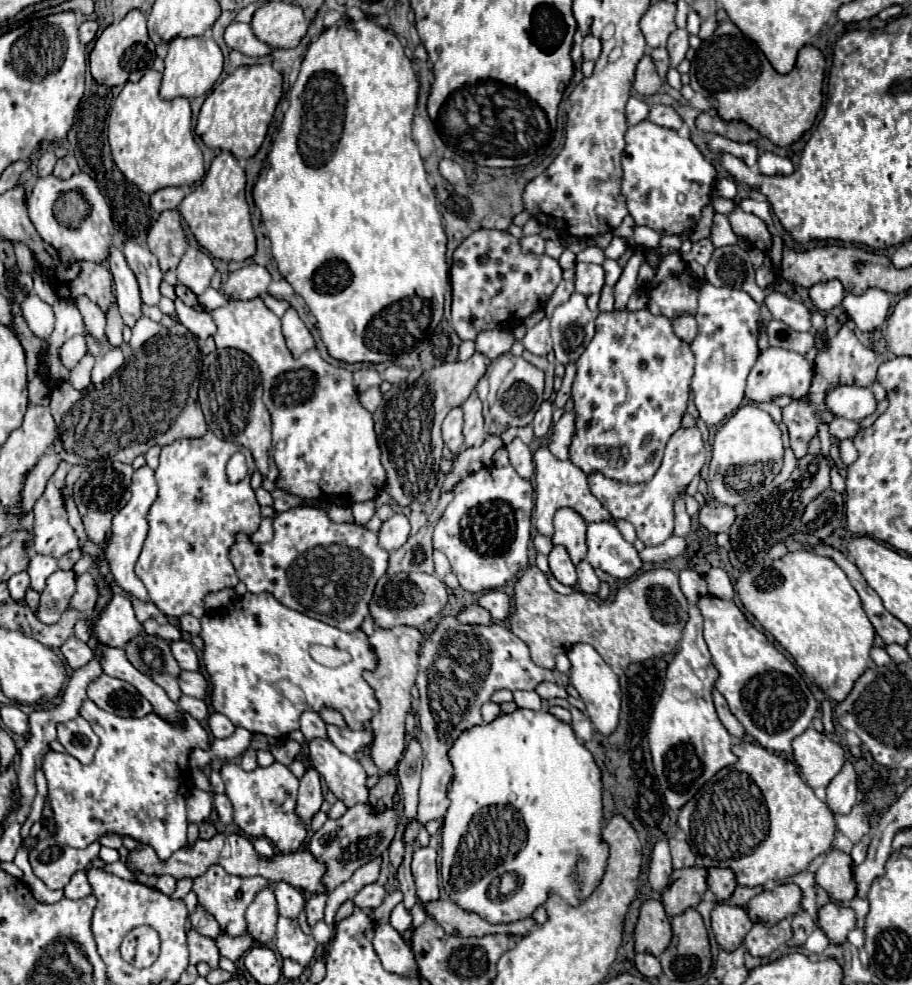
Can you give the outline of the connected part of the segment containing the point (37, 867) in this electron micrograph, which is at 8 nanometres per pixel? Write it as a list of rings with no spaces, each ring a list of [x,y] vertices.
[[[46,837],[30,851],[30,865],[34,875],[42,879],[48,889],[64,889],[70,877],[90,865],[98,851],[100,843],[92,843],[86,849],[74,849],[62,847],[54,837]]]

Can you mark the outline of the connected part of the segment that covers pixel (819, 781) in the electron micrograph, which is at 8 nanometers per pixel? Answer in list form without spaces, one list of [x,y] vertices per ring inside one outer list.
[[[814,727],[806,729],[792,741],[794,763],[798,765],[800,777],[812,787],[826,787],[842,769],[846,753],[842,747],[818,733]]]

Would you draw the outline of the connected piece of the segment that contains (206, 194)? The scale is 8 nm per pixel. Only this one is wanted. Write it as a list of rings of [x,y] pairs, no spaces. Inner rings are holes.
[[[222,151],[212,161],[202,183],[184,197],[178,211],[188,223],[196,241],[210,255],[224,261],[246,261],[256,253],[256,237],[246,201],[246,173],[230,151]]]

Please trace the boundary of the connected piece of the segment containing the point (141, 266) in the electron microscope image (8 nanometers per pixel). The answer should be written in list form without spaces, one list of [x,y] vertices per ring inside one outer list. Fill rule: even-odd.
[[[126,241],[124,243],[124,257],[132,269],[132,273],[138,279],[140,285],[140,293],[142,293],[142,301],[146,305],[158,305],[160,301],[160,283],[162,283],[162,271],[158,267],[158,259],[154,259],[154,255],[150,255],[150,251],[146,251],[146,247]]]

